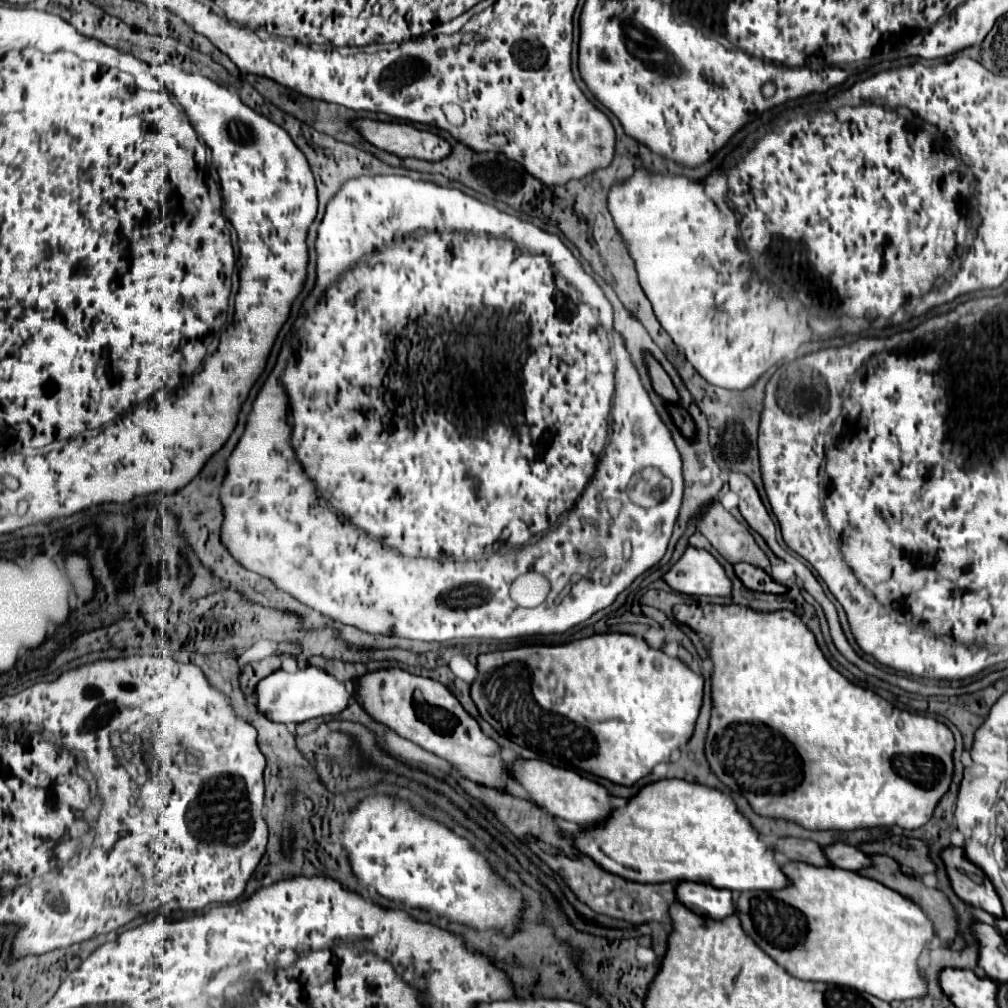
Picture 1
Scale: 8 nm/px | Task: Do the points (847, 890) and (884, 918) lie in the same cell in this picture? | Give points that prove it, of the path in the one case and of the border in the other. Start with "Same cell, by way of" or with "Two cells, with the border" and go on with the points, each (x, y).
Same cell, by way of (857, 903), (879, 912)

